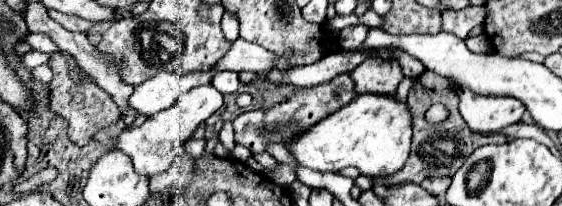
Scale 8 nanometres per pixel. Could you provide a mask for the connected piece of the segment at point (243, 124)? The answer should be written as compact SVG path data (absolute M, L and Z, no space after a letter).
M339 74L329 84L323 84L323 86L301 88L287 102L281 102L269 110L251 110L251 112L243 112L241 116L237 116L233 120L235 142L249 148L251 152L265 152L265 146L269 142L281 142L281 144L289 142L303 130L317 124L317 120L323 120L325 116L333 114L341 106L349 104L353 98L355 98L353 80L349 78L349 74Z

